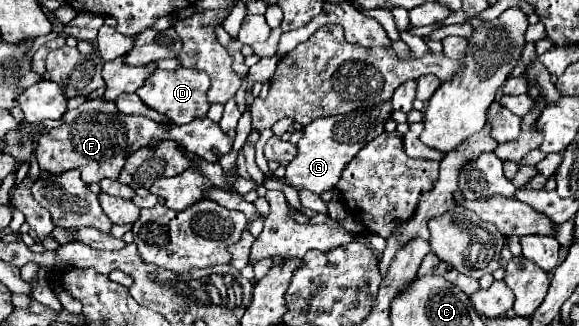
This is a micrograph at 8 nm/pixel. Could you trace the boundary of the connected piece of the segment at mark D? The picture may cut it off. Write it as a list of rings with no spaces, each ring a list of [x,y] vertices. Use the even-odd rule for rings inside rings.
[[[176,69],[176,71],[154,71],[152,77],[140,87],[136,93],[146,103],[146,107],[166,115],[172,123],[190,123],[192,119],[202,119],[206,117],[210,103],[208,103],[208,93],[210,89],[210,77],[202,71],[190,71],[190,69]]]

